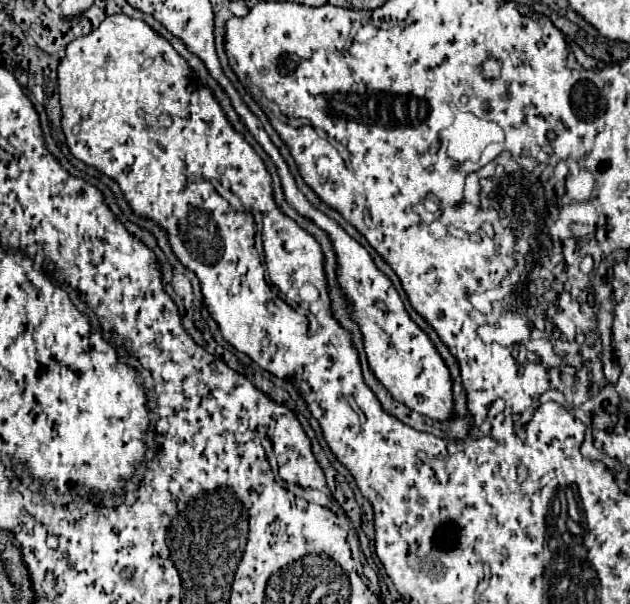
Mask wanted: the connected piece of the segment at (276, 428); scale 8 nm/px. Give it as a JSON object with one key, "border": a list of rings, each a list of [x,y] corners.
{"border":[[[280,408],[280,412],[274,414],[274,420],[272,424],[268,426],[268,438],[274,446],[274,454],[276,454],[276,460],[278,461],[278,474],[284,482],[288,484],[294,484],[294,486],[300,486],[300,488],[312,488],[312,490],[320,490],[326,495],[330,496],[328,488],[326,488],[326,482],[324,482],[324,474],[322,474],[322,468],[318,466],[314,454],[312,454],[312,448],[310,448],[310,440],[308,436],[304,434],[300,422],[294,418],[294,414],[286,408]]]}

